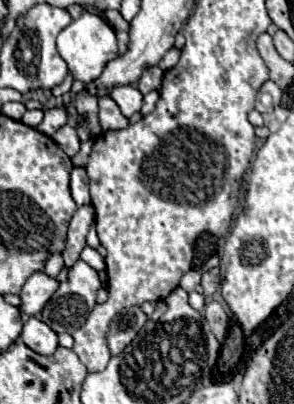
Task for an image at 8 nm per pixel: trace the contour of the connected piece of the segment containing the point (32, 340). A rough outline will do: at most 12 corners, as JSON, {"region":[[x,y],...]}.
{"region":[[34,316],[20,338],[44,356],[58,348],[56,332]]}

